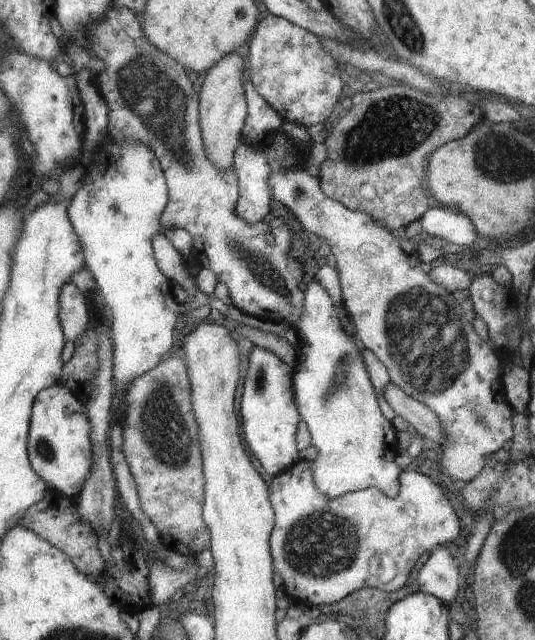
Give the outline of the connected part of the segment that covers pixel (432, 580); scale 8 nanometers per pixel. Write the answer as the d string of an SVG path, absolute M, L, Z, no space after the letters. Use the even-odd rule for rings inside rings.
M443 545L434 547L419 571L420 590L435 595L448 607L464 581L464 576L459 574L457 563Z

